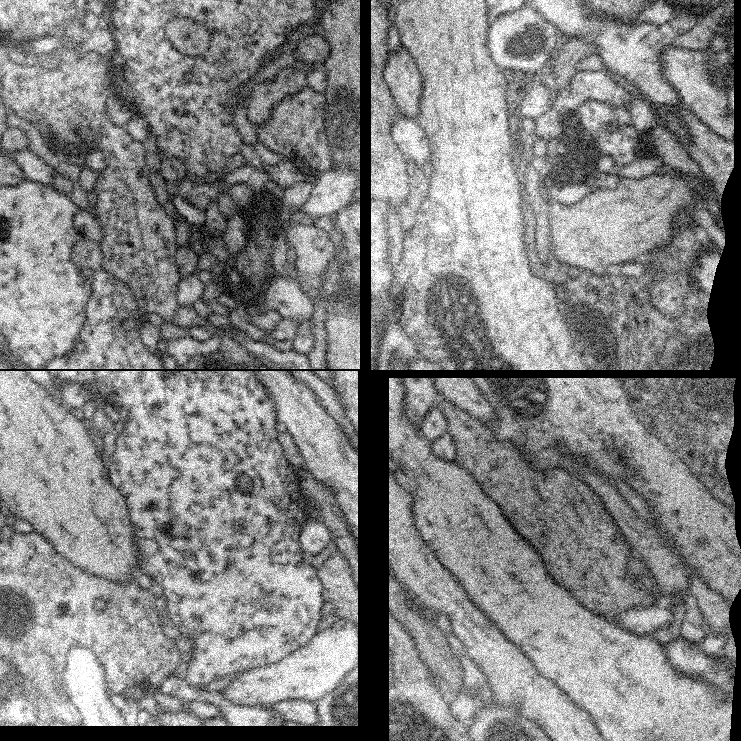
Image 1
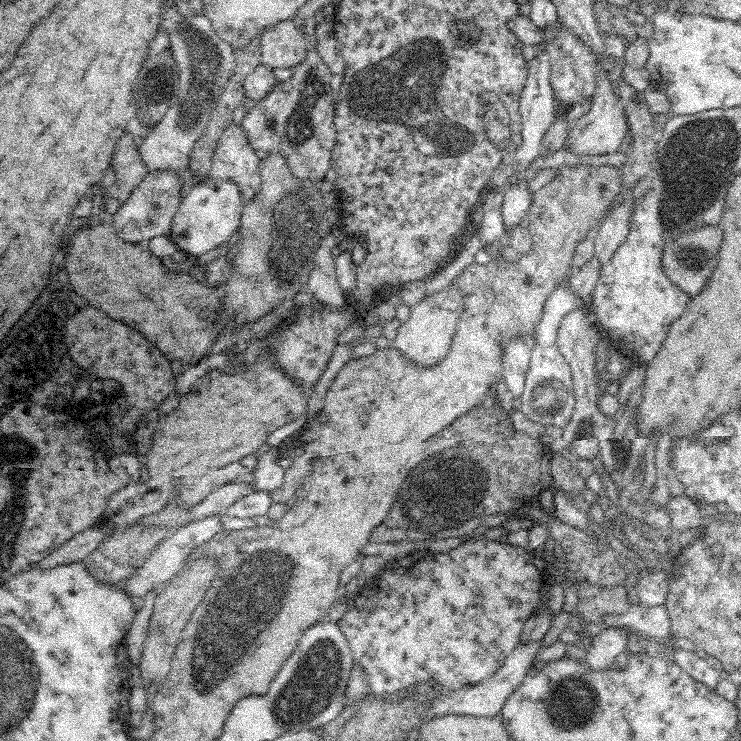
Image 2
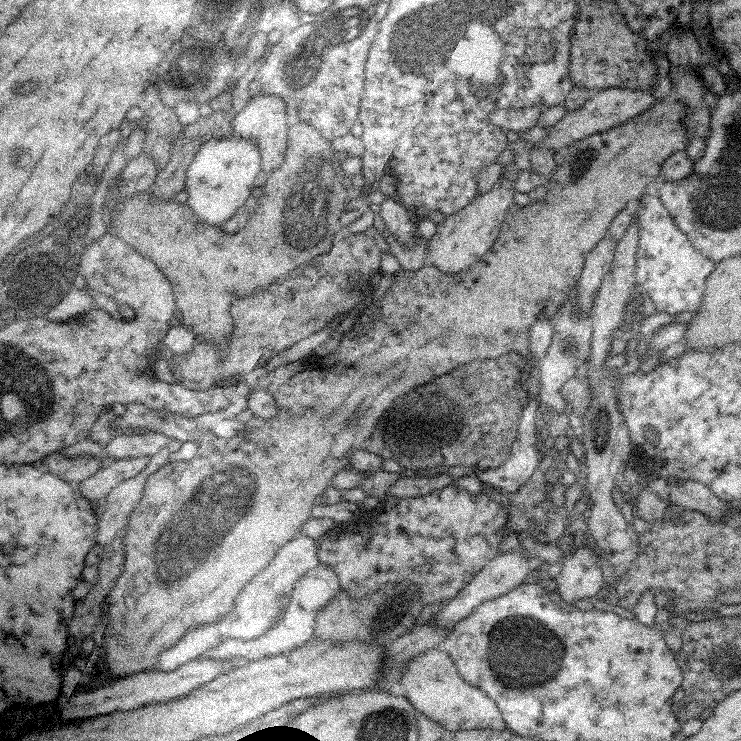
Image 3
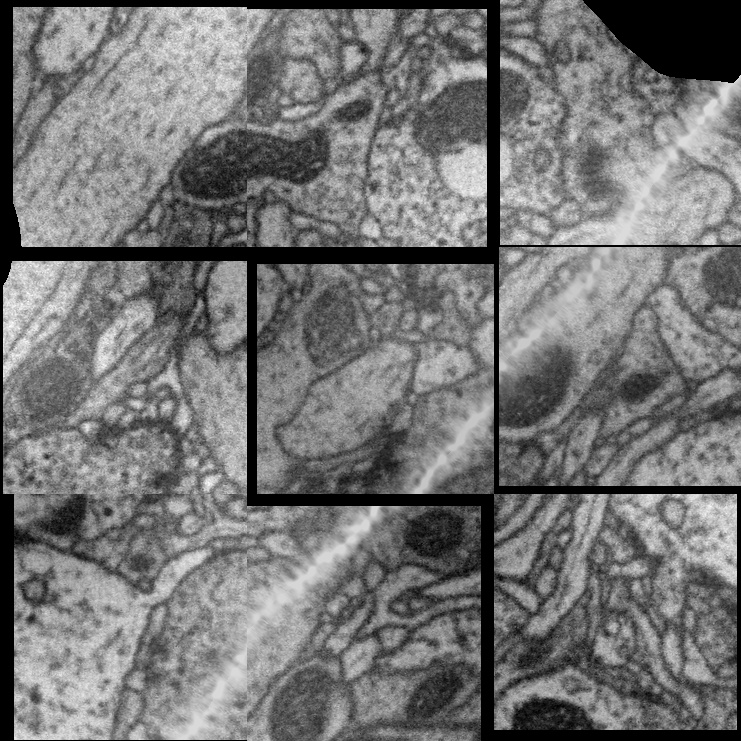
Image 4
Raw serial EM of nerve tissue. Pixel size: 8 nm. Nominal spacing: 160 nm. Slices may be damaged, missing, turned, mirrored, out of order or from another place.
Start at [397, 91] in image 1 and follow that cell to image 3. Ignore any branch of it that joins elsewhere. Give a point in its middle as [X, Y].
[264, 122]

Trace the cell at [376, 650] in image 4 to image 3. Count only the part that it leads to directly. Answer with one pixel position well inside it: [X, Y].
[313, 591]

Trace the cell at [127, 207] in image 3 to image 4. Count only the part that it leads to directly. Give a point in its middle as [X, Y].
[236, 398]

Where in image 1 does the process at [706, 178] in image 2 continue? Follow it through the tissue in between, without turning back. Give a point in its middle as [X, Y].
[26, 285]

